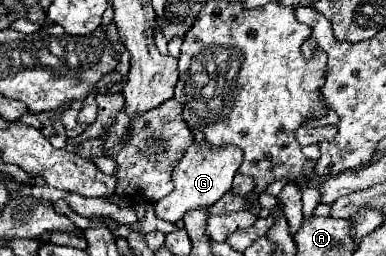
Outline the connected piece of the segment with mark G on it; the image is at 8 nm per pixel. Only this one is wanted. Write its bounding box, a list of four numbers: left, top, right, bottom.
[155,142,243,222]

